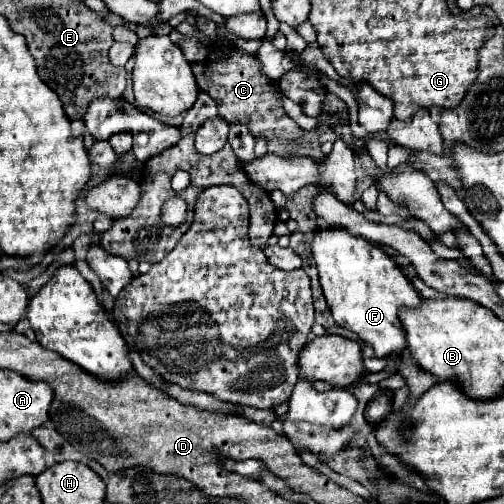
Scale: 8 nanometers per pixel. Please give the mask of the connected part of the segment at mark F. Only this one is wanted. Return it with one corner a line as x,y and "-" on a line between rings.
319,228
313,232
311,250
333,320
371,344
377,356
403,352
407,344
397,314
403,306
419,306
421,298
383,248
361,236
353,236
345,228

